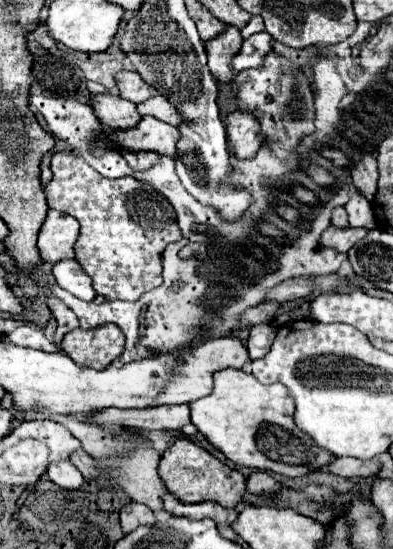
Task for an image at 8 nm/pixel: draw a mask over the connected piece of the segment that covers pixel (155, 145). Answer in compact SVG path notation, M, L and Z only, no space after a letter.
M142 116L140 124L128 130L112 130L104 128L94 136L94 144L90 146L90 152L94 156L106 154L106 150L118 150L118 152L156 152L158 156L170 156L176 154L176 140L178 140L178 128L170 126L166 122L160 122L152 116Z

